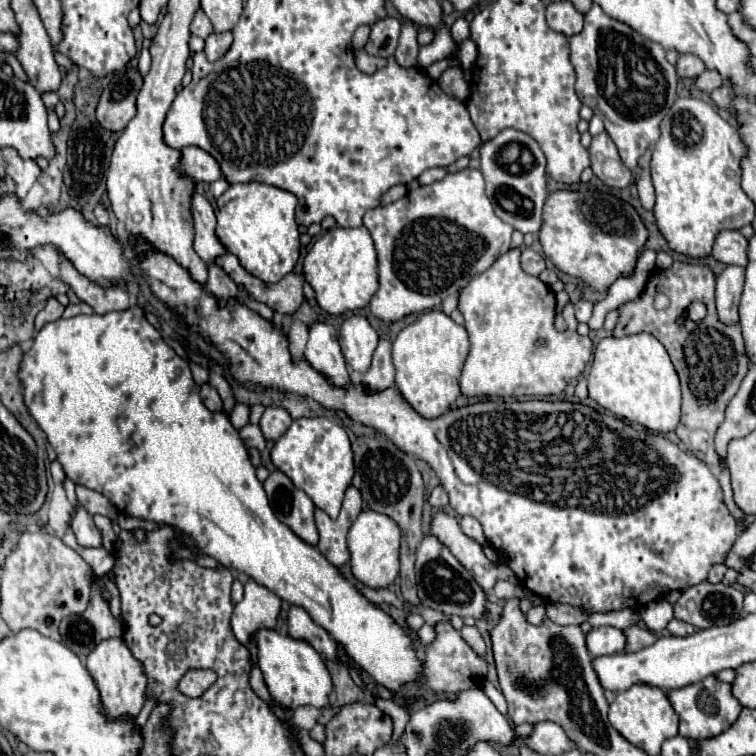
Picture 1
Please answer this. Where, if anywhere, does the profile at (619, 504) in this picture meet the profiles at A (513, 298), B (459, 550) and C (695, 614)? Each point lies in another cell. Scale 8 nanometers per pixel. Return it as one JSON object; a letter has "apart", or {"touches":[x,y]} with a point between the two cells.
{"A":{"touches":[523,398]},"B":{"touches":[512,571]},"C":{"touches":[693,585]}}

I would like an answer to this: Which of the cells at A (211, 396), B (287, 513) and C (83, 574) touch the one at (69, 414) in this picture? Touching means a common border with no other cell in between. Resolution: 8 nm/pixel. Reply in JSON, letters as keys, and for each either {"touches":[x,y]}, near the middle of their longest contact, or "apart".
{"A":{"touches":[204,403]},"B":{"touches":[282,521]},"C":"apart"}

